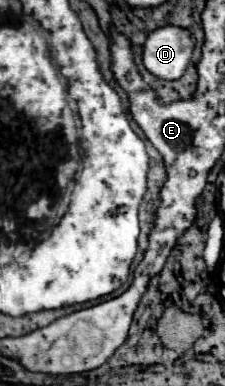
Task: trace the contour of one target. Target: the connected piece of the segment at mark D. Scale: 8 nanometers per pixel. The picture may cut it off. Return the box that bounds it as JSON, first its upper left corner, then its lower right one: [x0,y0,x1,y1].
[143,26,195,80]

